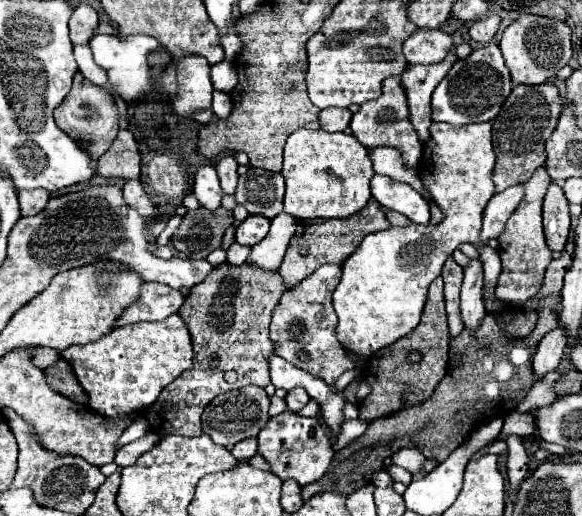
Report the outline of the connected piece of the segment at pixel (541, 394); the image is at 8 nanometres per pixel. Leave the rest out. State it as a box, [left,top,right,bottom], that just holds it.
[518,368,560,412]

